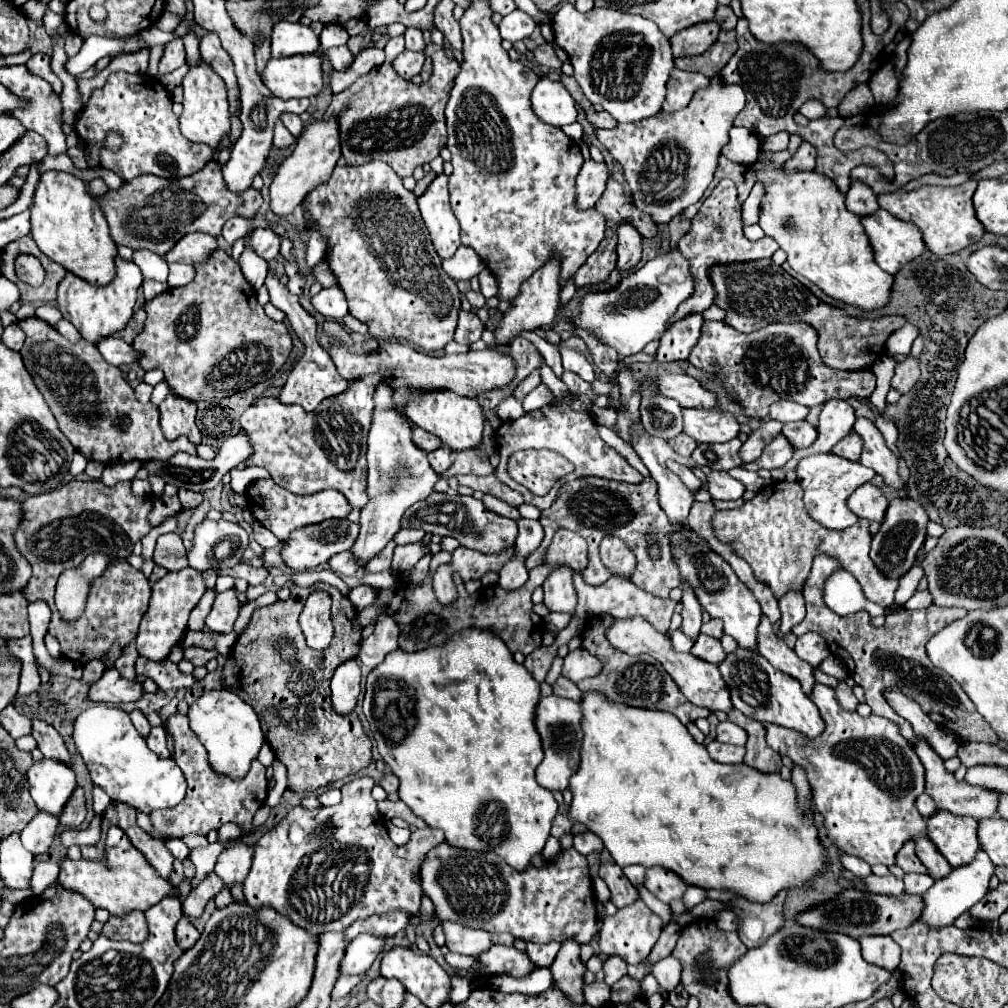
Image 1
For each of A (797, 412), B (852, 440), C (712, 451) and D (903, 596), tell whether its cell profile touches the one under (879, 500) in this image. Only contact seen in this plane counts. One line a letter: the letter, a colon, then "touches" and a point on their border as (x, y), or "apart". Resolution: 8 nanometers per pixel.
A: apart
B: apart
C: apart
D: apart

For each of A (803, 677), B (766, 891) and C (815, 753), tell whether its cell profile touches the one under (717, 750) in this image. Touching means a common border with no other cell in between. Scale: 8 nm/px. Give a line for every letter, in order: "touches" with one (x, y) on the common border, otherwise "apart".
A: apart
B: touches (718, 761)
C: apart

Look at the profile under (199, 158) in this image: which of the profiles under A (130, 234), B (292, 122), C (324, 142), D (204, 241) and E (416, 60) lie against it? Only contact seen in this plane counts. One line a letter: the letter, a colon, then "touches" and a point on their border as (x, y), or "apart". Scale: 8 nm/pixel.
A: touches (170, 178)
B: apart
C: apart
D: apart
E: apart

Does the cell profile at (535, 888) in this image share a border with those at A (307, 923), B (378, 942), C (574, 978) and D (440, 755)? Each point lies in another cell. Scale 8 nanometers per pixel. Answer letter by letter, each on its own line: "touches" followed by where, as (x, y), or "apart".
A: touches (422, 863)
B: apart
C: touches (571, 939)
D: touches (488, 851)

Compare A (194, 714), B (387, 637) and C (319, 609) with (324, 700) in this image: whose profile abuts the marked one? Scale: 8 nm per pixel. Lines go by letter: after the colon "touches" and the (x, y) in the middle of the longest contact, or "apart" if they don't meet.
A: touches (251, 707)
B: touches (359, 648)
C: touches (329, 615)

